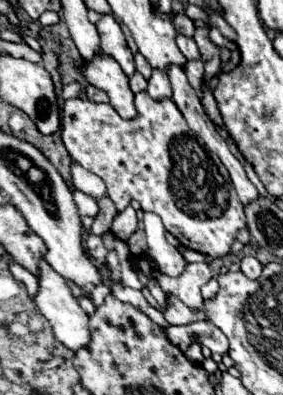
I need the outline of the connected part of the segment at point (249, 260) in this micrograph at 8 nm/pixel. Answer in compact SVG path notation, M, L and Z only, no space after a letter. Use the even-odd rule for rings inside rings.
M243 257L239 265L241 265L241 273L245 273L249 279L257 279L263 269L263 265L255 257Z

